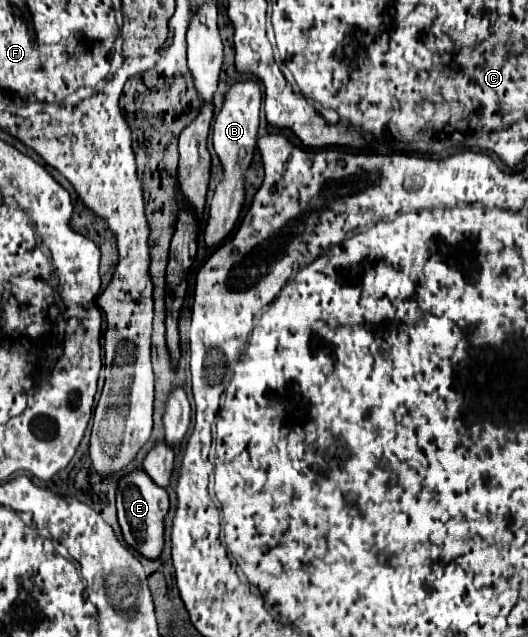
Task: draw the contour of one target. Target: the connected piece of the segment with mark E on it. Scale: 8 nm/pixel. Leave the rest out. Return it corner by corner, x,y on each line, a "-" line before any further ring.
136,467
118,479
116,507
118,507
118,523
122,527
124,541
130,547
134,547
140,555
148,559
156,559
164,545
164,515
168,513
166,489
152,483
152,477
148,477
148,473
142,467

